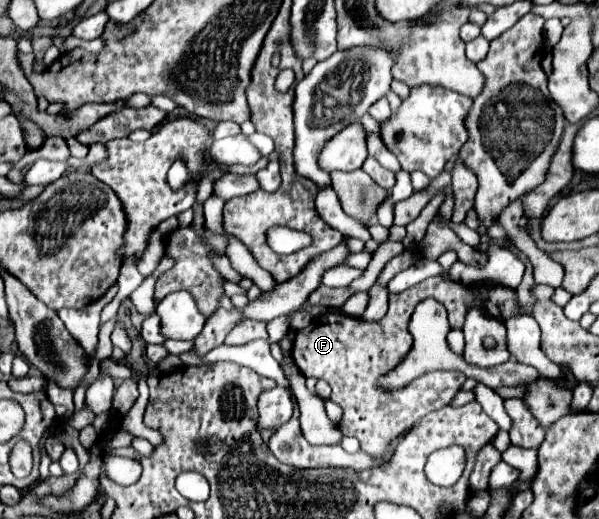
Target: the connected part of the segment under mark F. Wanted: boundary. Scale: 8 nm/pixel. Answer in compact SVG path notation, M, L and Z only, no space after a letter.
M432 277L420 281L418 285L402 293L390 293L388 313L380 321L364 321L358 317L342 315L338 311L328 311L316 315L306 329L296 333L292 347L294 363L304 373L304 377L314 375L330 385L332 389L330 399L344 409L344 417L338 429L342 431L342 435L356 437L360 441L362 451L368 453L370 457L382 457L390 447L390 443L396 437L404 435L408 429L412 429L426 413L448 405L466 379L462 373L456 371L434 371L422 375L420 379L412 381L408 387L400 391L394 391L392 395L384 395L384 391L376 387L378 375L384 375L384 371L396 367L396 363L400 363L400 359L404 359L404 355L410 351L412 335L408 333L408 321L414 307L424 297L438 299L446 307L448 319L452 319L452 327L456 329L462 329L468 307L470 309L478 307L478 297L480 309L502 323L522 315L516 291L512 289L506 289L502 285L468 287L460 281L442 281L438 277Z

